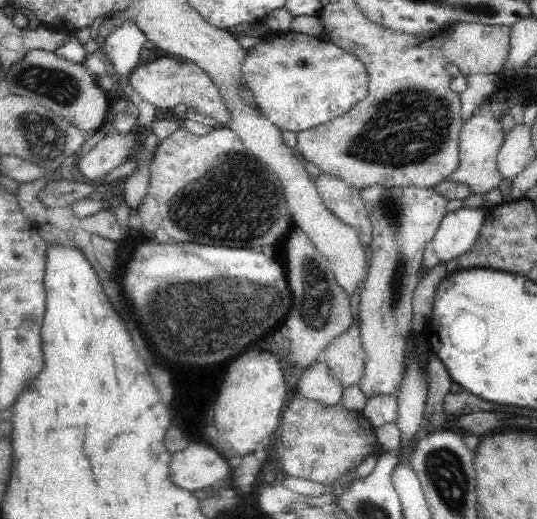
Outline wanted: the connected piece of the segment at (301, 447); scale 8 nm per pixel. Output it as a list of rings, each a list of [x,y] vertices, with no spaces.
[[[298,393],[281,414],[280,422],[278,423],[278,436],[281,439],[281,447],[283,447],[283,453],[278,457],[281,459],[283,471],[287,473],[287,476],[292,475],[301,479],[308,479],[312,483],[320,483],[321,485],[333,483],[351,465],[359,462],[361,464],[368,455],[379,449],[374,429],[362,416],[361,411],[347,410],[341,401],[329,406],[307,399],[307,397]]]

